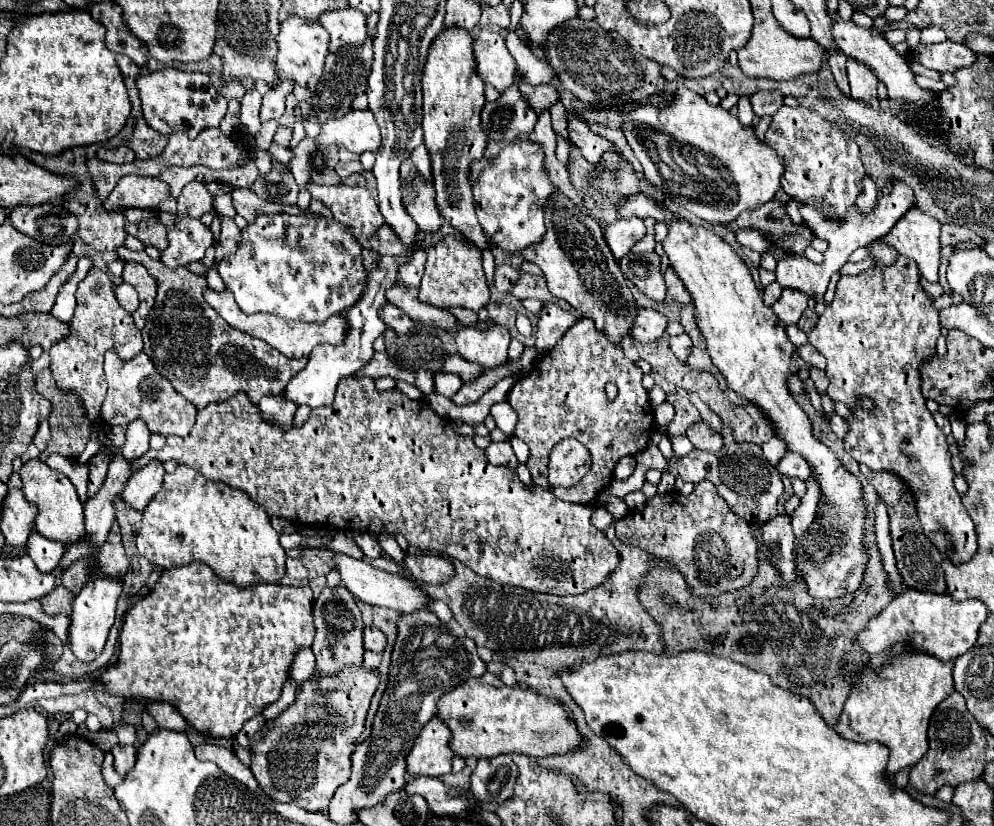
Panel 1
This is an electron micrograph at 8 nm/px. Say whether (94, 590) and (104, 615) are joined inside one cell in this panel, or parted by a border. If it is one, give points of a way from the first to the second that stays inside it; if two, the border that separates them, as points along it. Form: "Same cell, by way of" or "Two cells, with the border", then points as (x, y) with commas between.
Same cell, by way of (98, 603)

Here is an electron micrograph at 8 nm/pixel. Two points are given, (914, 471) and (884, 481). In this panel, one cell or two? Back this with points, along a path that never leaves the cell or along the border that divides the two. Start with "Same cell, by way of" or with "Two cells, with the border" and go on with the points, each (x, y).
Two cells, with the border (859, 465), (865, 464), (868, 468), (875, 471), (887, 470), (899, 474), (911, 486), (912, 492), (916, 495), (916, 508), (918, 512)

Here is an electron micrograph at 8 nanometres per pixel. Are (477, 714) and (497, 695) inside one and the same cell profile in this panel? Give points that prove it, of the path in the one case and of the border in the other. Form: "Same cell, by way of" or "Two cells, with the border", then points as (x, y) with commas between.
Same cell, by way of (482, 700)

